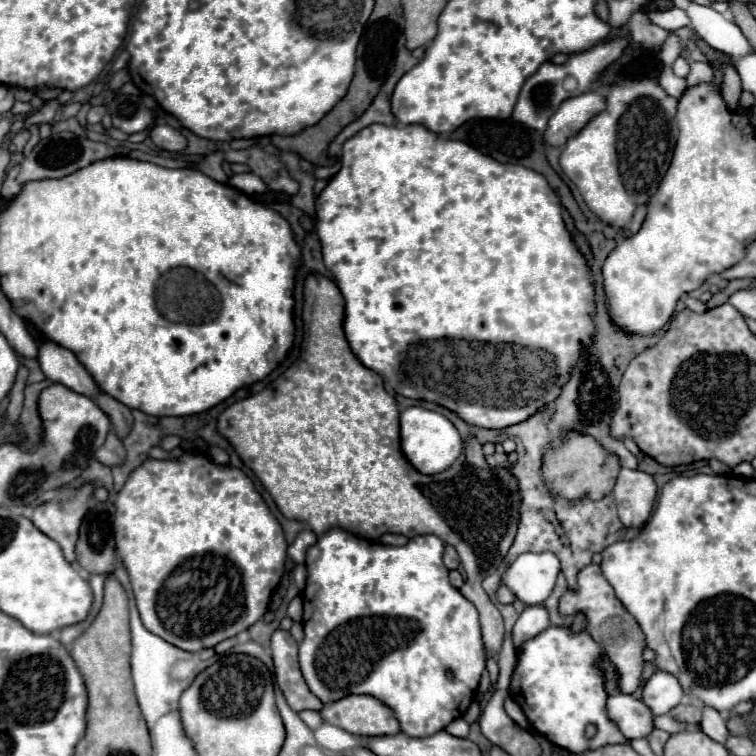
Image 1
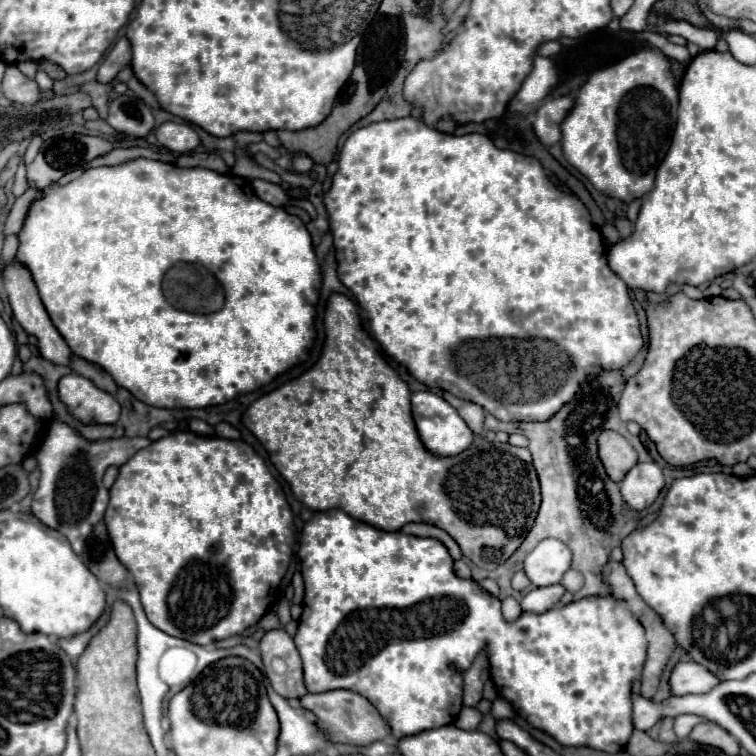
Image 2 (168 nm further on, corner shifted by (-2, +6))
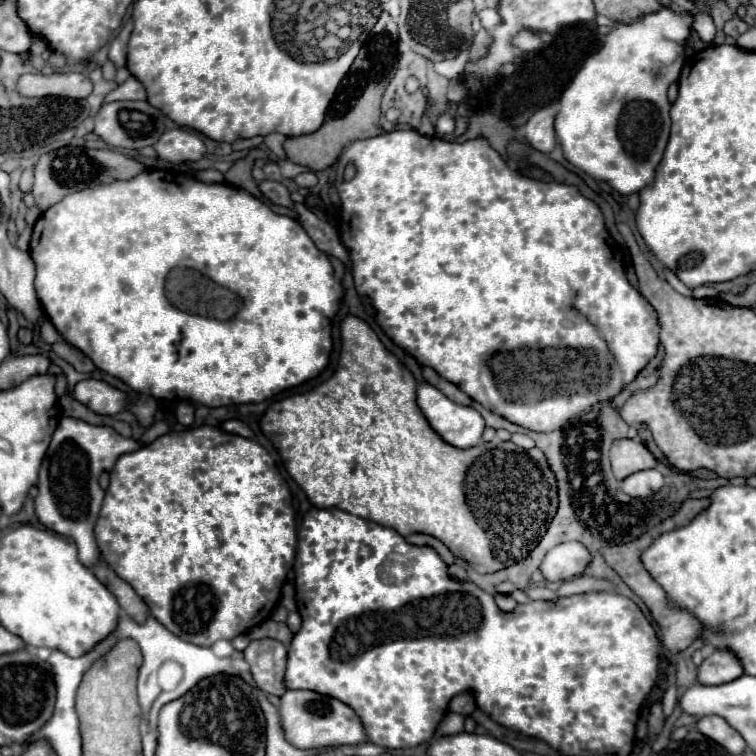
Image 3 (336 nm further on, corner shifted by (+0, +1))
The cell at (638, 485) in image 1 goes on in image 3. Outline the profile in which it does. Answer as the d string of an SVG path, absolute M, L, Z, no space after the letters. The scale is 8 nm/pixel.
M646 469L628 475L622 481L622 491L630 497L648 497L664 485L664 477L658 469Z

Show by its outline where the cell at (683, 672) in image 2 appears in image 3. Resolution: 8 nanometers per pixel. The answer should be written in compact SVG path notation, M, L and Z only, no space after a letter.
M716 649L700 665L698 683L722 685L722 683L730 683L730 681L738 679L740 675L744 675L744 669L742 669L742 663L736 657L736 653L730 649Z

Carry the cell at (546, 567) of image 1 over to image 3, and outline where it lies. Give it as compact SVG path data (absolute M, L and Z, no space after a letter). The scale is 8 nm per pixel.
M580 541L560 543L558 547L550 549L540 565L546 581L566 581L572 577L582 575L592 561L592 553Z

